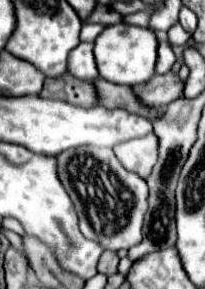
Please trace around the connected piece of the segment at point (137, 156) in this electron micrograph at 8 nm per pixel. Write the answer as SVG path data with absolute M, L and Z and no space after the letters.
M151 133L141 139L131 139L129 143L121 143L115 147L115 155L125 169L147 179L153 167L157 165L157 157L159 157L157 135Z

